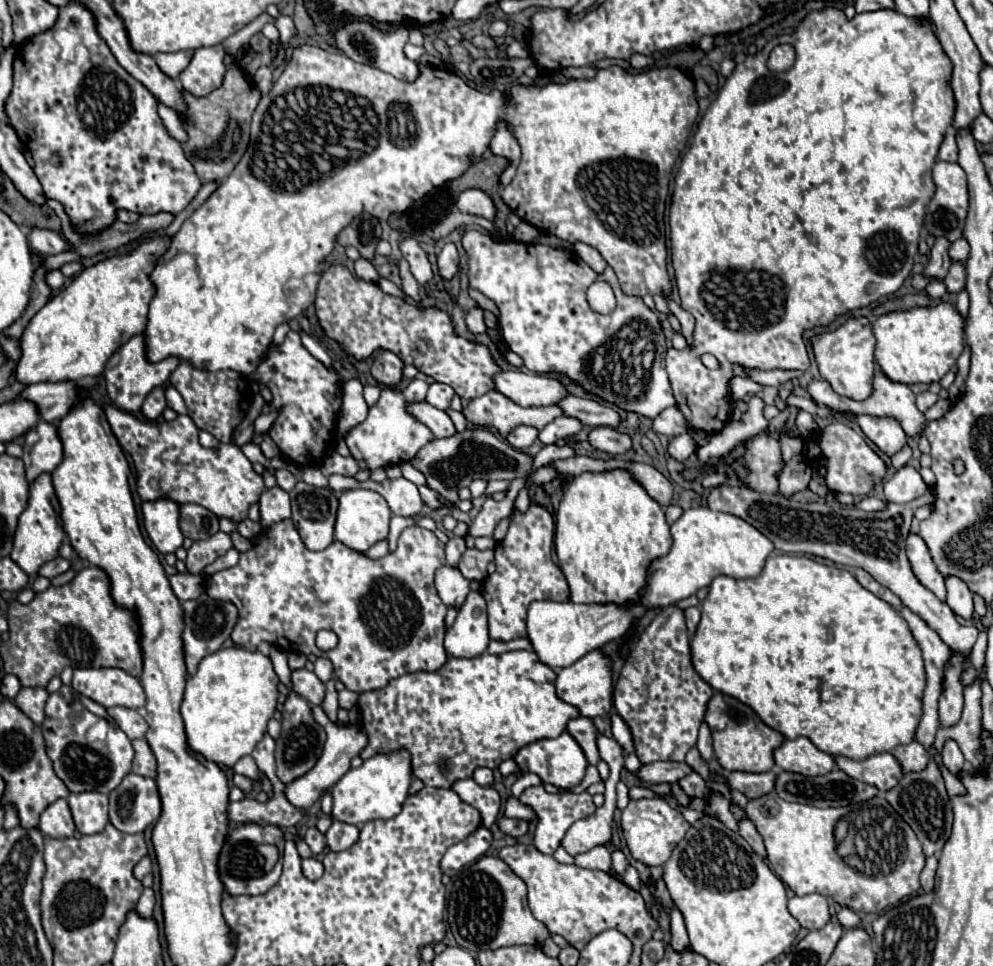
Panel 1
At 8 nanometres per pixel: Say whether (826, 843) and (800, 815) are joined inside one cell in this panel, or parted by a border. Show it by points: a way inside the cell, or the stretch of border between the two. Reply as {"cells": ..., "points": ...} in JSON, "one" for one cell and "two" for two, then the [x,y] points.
{"cells":"one","points":[[807,822]]}

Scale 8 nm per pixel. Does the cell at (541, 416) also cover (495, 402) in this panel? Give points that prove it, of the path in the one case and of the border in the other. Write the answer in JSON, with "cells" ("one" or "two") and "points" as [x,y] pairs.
{"cells":"one","points":[[539,415]]}

